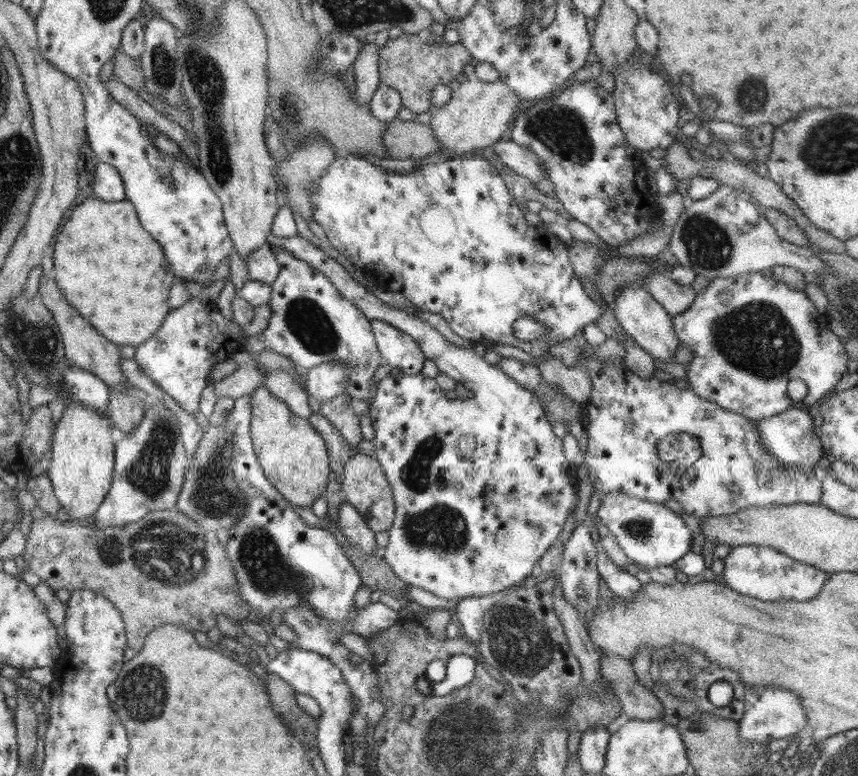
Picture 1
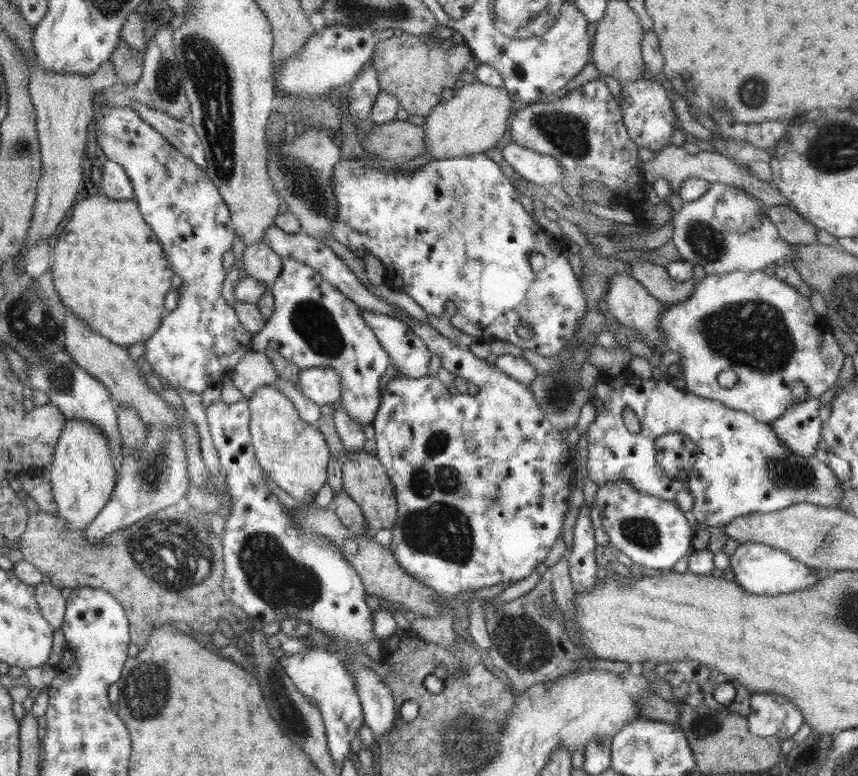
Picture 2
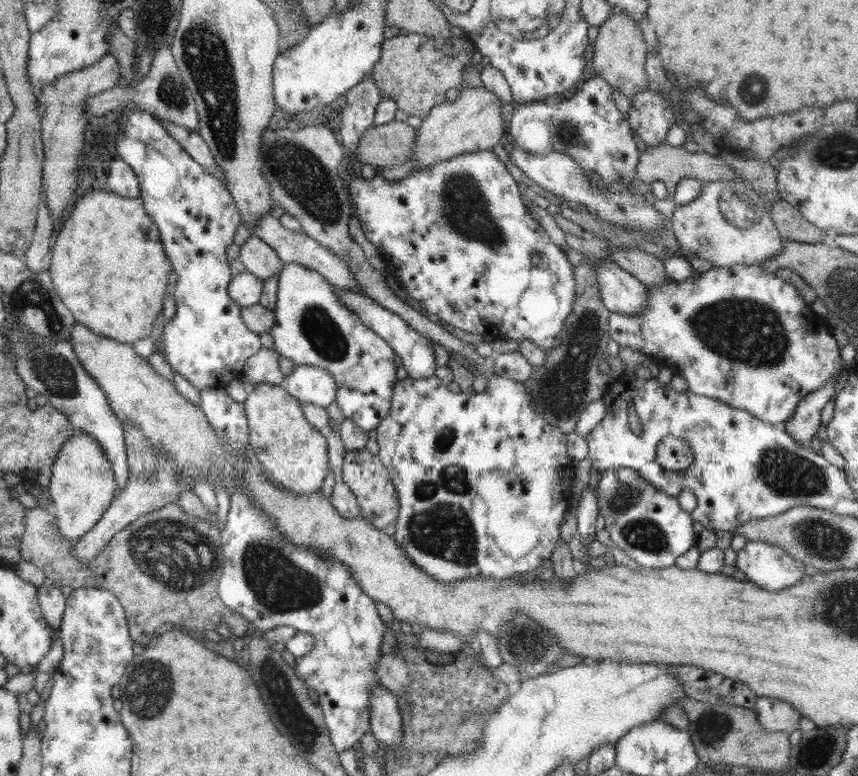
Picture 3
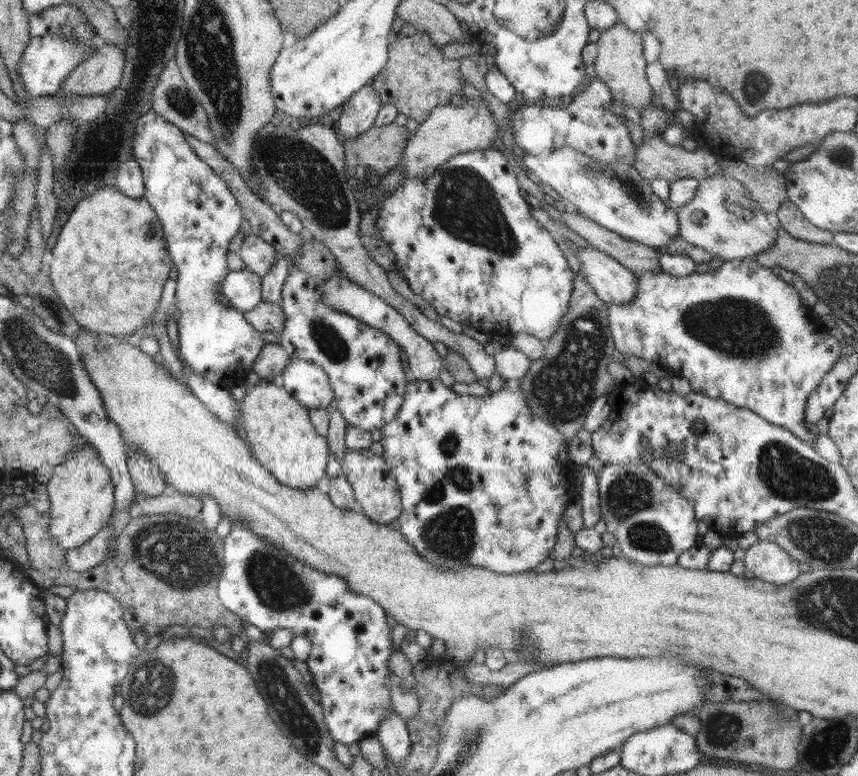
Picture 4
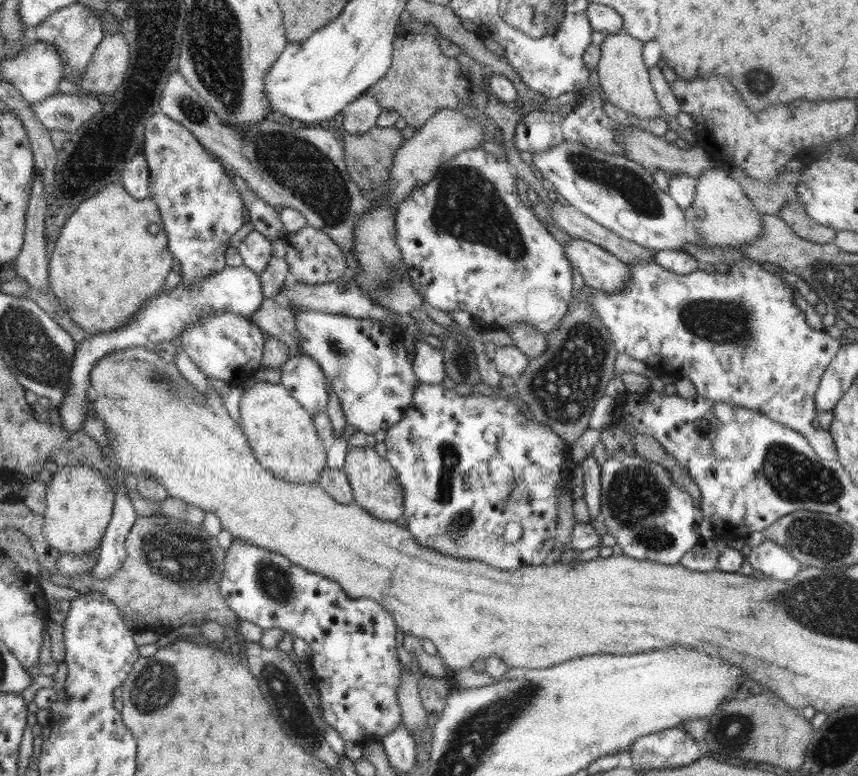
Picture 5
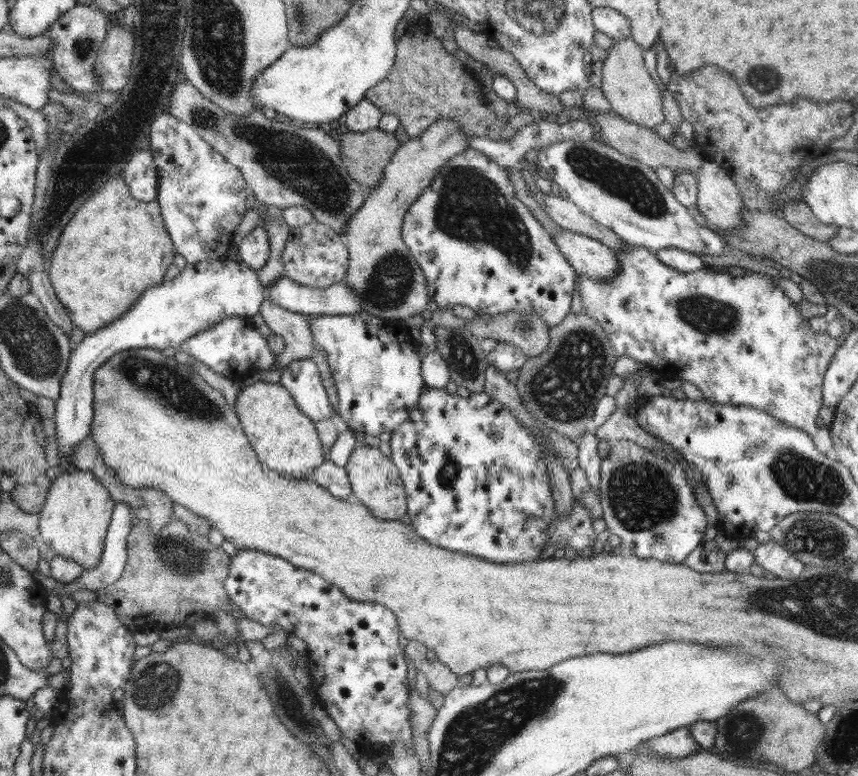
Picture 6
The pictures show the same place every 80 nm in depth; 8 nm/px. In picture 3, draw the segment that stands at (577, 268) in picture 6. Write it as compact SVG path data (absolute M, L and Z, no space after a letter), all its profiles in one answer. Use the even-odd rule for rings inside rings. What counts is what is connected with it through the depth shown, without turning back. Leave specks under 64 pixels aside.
M611 259L595 261L602 307L608 314L640 315L646 309L646 287Z

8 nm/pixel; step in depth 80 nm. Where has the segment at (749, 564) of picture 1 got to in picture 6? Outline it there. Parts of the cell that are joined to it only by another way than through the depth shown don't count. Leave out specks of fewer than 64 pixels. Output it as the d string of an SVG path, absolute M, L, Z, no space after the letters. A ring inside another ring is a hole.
M775 541L759 544L752 554L758 566L788 581L798 578L805 567L805 564L792 554L792 551L786 550L784 546Z

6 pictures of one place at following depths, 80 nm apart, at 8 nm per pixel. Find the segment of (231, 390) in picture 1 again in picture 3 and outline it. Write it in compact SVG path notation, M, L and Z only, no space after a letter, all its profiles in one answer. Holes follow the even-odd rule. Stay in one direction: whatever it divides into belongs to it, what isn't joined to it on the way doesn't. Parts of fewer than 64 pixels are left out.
M261 348L245 362L241 381L243 384L253 384L254 387L266 383L285 389L287 380L280 371L279 358L282 356L277 350Z

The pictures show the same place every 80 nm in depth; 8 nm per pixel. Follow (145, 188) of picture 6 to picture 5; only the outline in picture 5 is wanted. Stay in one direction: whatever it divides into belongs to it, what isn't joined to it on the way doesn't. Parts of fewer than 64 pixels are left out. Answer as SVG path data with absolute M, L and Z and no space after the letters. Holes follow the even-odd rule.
M142 153L131 155L131 158L125 163L119 180L124 190L134 198L140 200L148 198L151 193L149 180L150 175L146 157Z

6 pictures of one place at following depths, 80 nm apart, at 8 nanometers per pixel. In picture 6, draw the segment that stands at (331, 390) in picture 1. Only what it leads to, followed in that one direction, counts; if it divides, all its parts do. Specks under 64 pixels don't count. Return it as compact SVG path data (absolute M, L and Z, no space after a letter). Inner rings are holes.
M311 358L290 361L280 370L280 384L288 390L297 408L314 422L336 415Z

